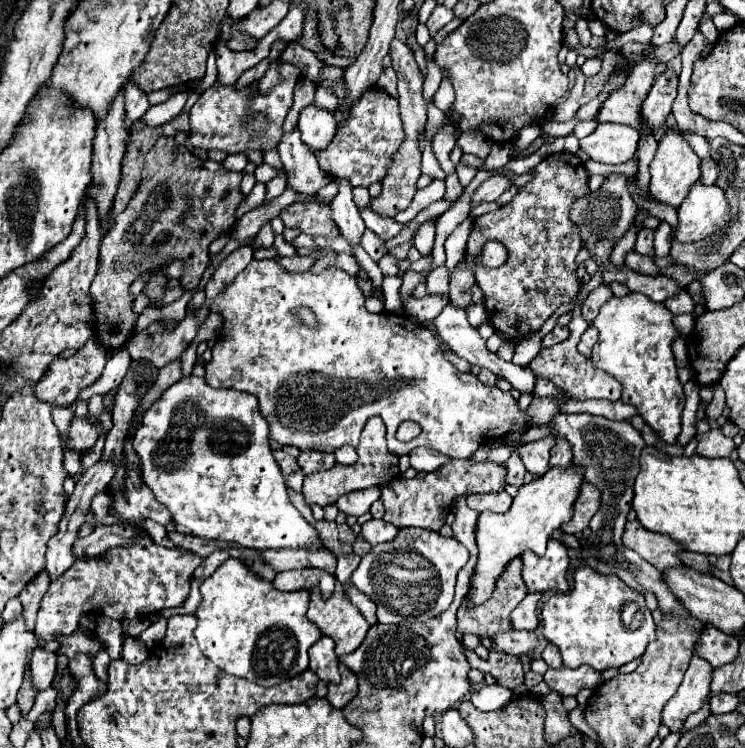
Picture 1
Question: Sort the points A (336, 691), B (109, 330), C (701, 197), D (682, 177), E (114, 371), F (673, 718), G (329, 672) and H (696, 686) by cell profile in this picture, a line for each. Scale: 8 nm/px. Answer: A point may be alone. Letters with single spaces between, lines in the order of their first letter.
A
B
C
D
E
F H
G

